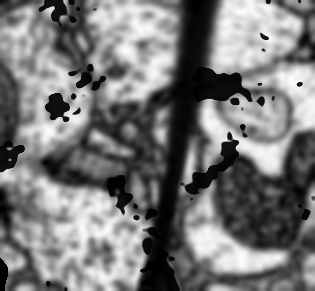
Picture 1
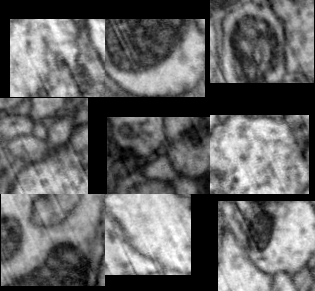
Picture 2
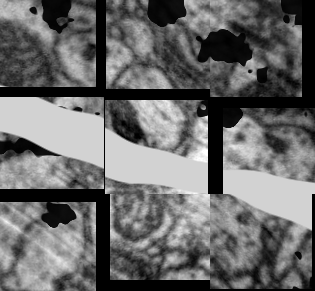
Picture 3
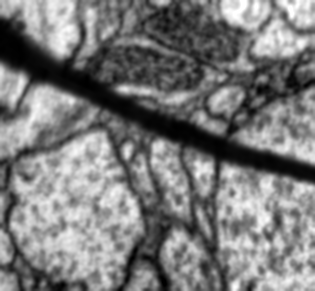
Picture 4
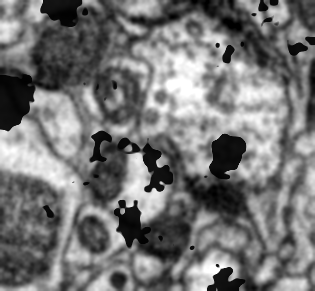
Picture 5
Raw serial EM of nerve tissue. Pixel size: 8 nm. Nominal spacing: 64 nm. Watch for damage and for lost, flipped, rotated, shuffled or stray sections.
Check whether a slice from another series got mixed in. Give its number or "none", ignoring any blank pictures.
4

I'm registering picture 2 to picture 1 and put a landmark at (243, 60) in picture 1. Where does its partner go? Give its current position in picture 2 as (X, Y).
(147, 238)

